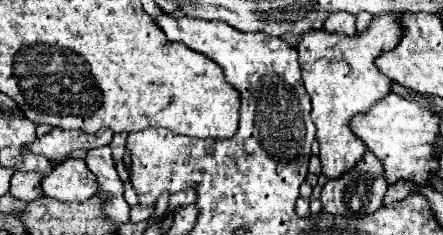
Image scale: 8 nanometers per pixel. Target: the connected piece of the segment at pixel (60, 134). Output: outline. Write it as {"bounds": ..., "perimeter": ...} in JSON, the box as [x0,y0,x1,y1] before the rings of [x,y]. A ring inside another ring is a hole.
{"bounds":[28,128,114,160],"perimeter":[[[52,128],[42,138],[36,138],[32,144],[28,144],[30,152],[44,154],[48,160],[60,160],[72,150],[92,150],[98,146],[106,146],[112,142],[114,132],[96,132],[88,134],[84,130],[62,130],[62,128]]]}

